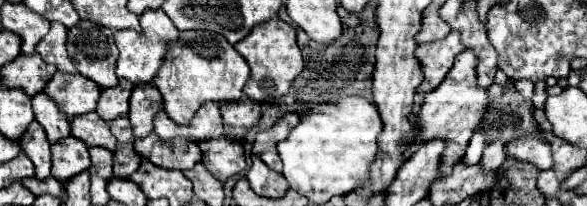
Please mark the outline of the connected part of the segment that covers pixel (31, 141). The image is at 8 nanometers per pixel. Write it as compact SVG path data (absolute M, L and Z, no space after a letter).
M37 121L31 123L27 129L27 135L21 139L21 151L33 161L35 165L35 177L39 181L47 179L51 175L51 143L45 137L43 127L39 127Z

